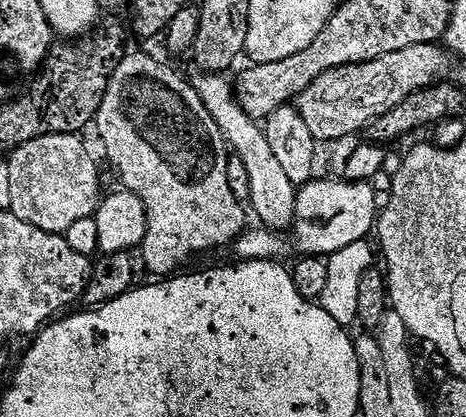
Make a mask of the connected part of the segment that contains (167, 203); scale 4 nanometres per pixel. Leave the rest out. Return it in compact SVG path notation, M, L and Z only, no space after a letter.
M131 53L120 58L108 78L106 95L102 99L94 129L100 132L104 153L116 168L124 184L121 186L127 192L138 195L148 212L148 226L142 246L148 273L156 279L168 279L179 274L187 266L184 265L187 261L203 253L212 253L215 249L227 250L245 232L249 214L234 191L230 191L230 146L224 139L224 132L218 123L214 123L210 111L206 111L206 103L198 99L198 91L191 80L175 73L156 57Z

